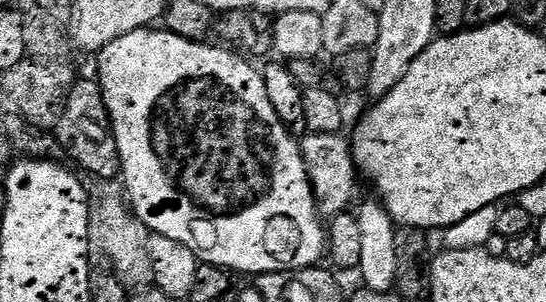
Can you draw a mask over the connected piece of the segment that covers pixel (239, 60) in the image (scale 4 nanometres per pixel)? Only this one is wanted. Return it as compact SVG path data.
M142 29L127 33L123 37L115 37L96 56L95 75L101 84L109 119L113 122L113 132L121 158L123 186L133 212L152 234L171 237L171 241L187 245L187 249L191 249L191 253L195 253L201 263L212 263L214 267L223 267L227 271L246 271L250 277L256 277L267 271L297 271L301 267L316 267L327 251L327 231L323 226L322 216L317 214L317 202L313 196L311 181L307 177L301 144L286 129L283 121L279 121L279 113L275 113L271 100L267 98L261 71L253 68L248 58L224 46L208 47L209 45L205 41L192 43L190 39L173 35L164 29Z

